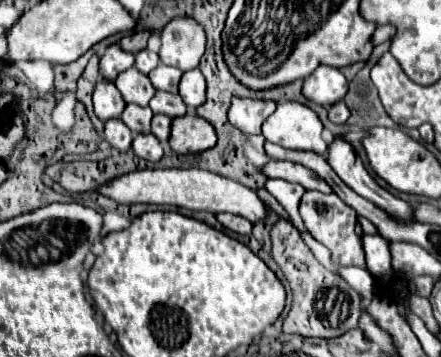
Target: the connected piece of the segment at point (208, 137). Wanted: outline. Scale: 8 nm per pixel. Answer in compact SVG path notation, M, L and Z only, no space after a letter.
M188 112L186 116L172 120L172 132L170 132L170 148L178 154L196 154L212 148L216 144L216 132L206 124L206 120L200 120L200 116L194 116Z

